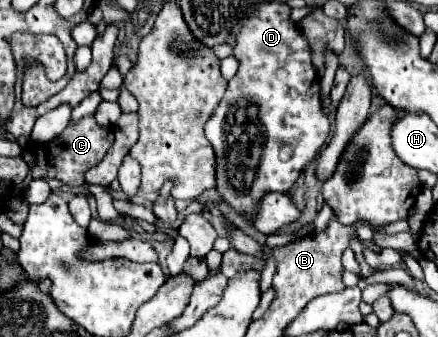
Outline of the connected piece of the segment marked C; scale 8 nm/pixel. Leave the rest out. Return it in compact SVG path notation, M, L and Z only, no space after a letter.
M93 116L81 118L79 122L69 124L59 138L55 138L49 144L39 144L27 152L23 152L25 162L33 168L33 178L57 178L67 186L81 186L85 182L83 174L85 170L97 166L109 148L113 146L113 130L107 126L99 126Z

